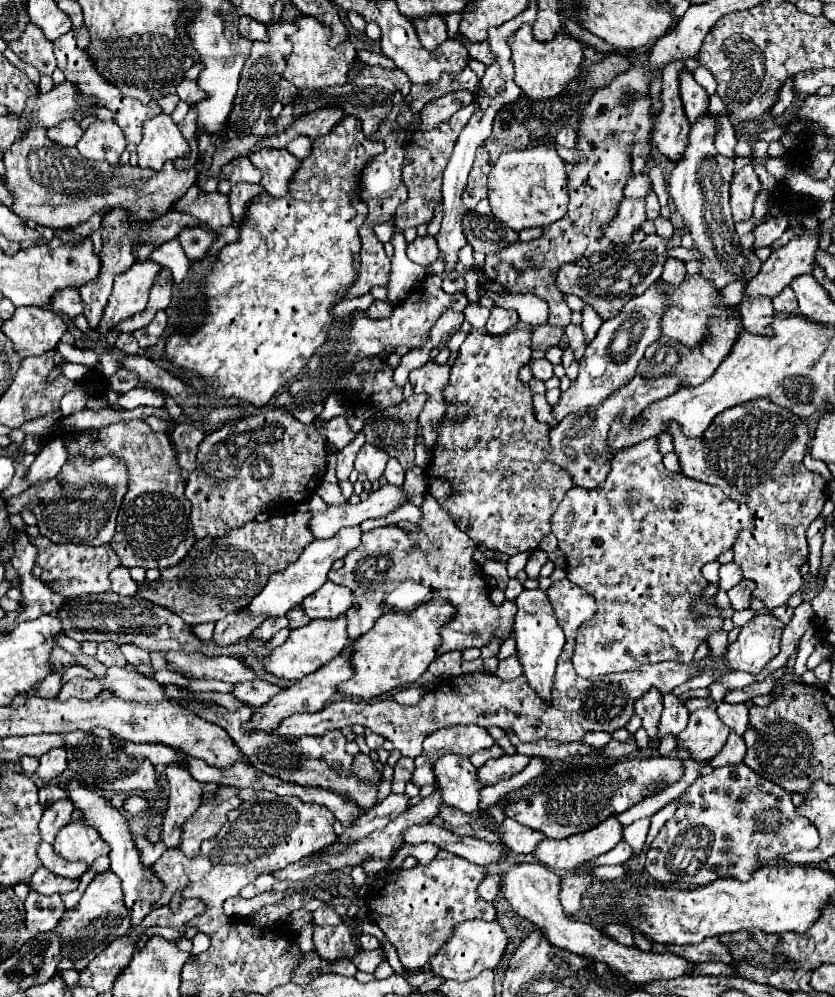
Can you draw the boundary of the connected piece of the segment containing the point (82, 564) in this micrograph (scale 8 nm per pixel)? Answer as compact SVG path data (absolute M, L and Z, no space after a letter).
M29 537L31 543L37 547L37 565L43 569L41 579L51 583L55 591L63 593L65 597L89 595L89 593L103 593L109 591L109 573L121 565L117 555L113 553L111 545L75 545L75 543L53 543L47 537Z

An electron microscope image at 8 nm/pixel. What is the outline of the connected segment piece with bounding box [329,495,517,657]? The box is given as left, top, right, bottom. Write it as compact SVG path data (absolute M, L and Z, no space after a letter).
M425 495L421 511L423 523L419 527L423 533L405 535L397 525L367 531L361 537L361 545L347 553L343 567L329 573L333 583L349 587L355 595L357 607L347 611L349 637L361 637L385 613L407 613L429 601L429 597L441 595L457 607L457 617L453 617L451 623L441 628L438 657L453 649L463 651L467 647L483 647L493 635L507 639L517 607L511 601L505 601L501 607L491 605L487 579L481 567L473 563L475 543L471 537L456 526L433 495Z

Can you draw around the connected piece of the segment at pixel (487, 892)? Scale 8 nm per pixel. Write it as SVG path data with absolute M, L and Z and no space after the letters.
M489 875L489 877L485 877L485 881L481 881L481 883L479 883L479 889L477 889L477 893L479 893L485 901L495 901L497 891L499 891L497 875Z

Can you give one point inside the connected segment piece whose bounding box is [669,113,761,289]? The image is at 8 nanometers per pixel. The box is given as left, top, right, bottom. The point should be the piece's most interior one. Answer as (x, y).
(699, 185)

